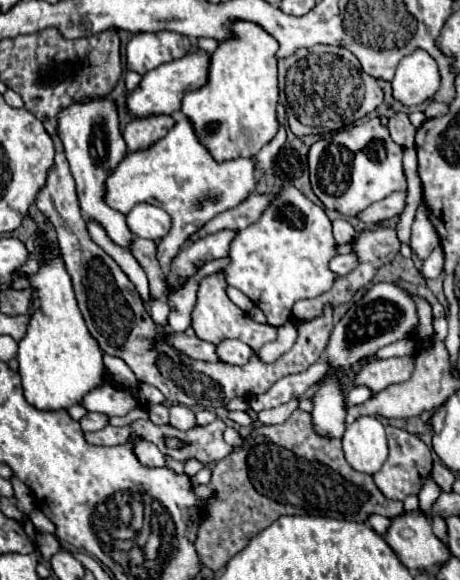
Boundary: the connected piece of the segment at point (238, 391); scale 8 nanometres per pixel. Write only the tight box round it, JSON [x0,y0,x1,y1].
[35,135,333,407]

